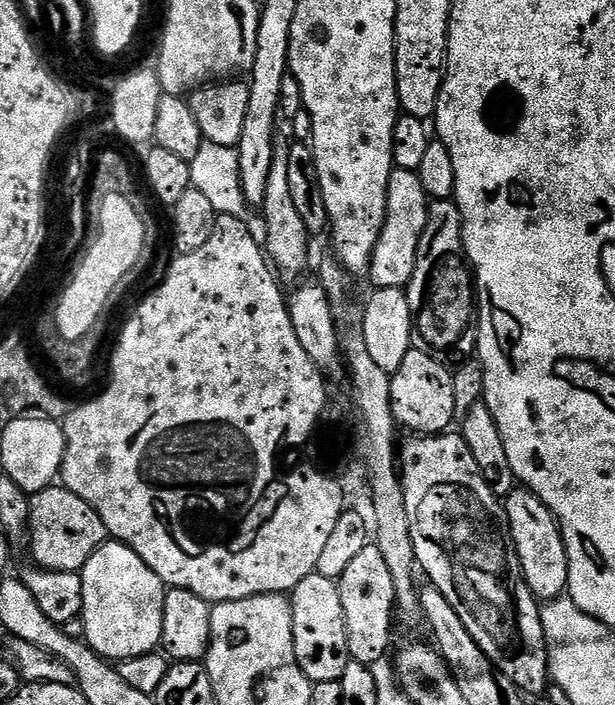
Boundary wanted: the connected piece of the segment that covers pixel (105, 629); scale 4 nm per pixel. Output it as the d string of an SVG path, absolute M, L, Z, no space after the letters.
M109 539L85 562L79 577L84 599L83 639L99 656L119 662L160 648L166 586L130 546Z

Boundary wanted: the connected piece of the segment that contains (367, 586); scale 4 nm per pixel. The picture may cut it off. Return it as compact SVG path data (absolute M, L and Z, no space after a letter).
M369 542L366 550L346 566L338 581L338 594L342 598L342 614L346 622L348 654L351 659L366 665L377 664L389 655L388 647L392 644L392 612L397 611L396 588L398 577L392 573L388 560L376 542Z

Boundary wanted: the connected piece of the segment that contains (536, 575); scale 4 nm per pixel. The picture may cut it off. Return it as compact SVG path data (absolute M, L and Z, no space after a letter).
M523 486L513 488L510 495L503 497L502 503L526 586L530 586L537 601L561 599L568 587L568 555L564 535L560 533L560 521L538 494Z

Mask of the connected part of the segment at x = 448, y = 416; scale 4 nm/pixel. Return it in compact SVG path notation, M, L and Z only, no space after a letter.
M412 347L402 358L402 366L391 373L392 413L401 429L409 428L412 434L439 434L449 431L457 419L454 406L454 378L443 359L431 352Z

